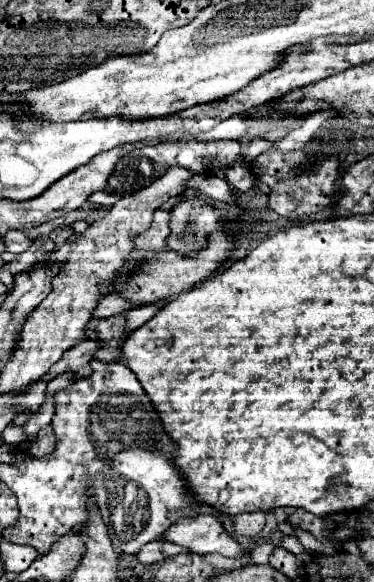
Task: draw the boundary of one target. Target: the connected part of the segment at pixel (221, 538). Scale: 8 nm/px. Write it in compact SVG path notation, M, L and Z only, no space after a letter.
M198 514L194 518L180 518L172 524L160 540L174 542L184 546L188 552L196 554L222 554L228 558L244 558L248 564L250 554L242 550L242 546L232 540L216 516L212 514Z

